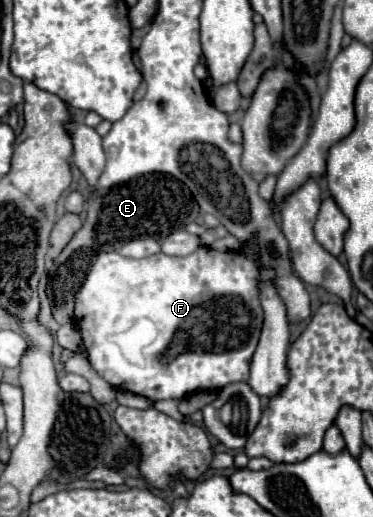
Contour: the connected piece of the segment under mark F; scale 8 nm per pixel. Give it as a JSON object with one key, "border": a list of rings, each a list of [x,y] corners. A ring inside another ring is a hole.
{"border":[[[200,246],[196,252],[182,258],[154,254],[142,260],[126,258],[118,252],[104,252],[96,256],[76,294],[74,322],[80,330],[84,350],[90,356],[90,366],[110,386],[144,396],[152,402],[184,398],[192,392],[220,390],[226,384],[248,380],[252,354],[264,324],[258,282],[258,266],[244,252],[218,252]]]}

